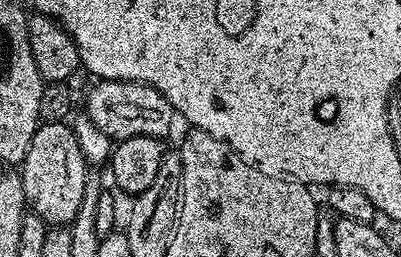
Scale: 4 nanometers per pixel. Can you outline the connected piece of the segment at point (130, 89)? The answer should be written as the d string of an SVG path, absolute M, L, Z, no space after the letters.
M116 79L100 80L87 97L85 114L90 117L97 129L101 129L112 141L152 135L155 139L163 139L171 127L173 112L169 101L157 93L155 87L144 83L126 83Z

